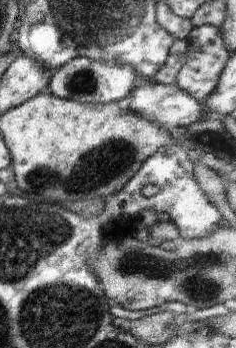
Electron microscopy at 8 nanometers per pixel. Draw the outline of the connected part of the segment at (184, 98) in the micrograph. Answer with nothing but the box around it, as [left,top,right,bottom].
[129,81,205,129]

